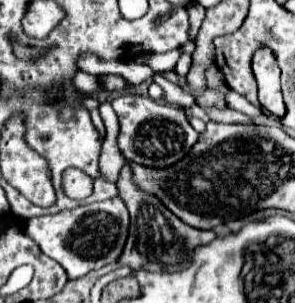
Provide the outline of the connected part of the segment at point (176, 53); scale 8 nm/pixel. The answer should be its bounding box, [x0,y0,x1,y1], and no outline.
[148,49,182,71]

